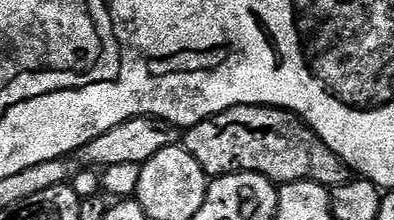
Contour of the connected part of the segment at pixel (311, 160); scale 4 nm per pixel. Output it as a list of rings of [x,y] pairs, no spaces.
[[[238,104],[236,108],[212,116],[210,120],[203,120],[186,129],[181,144],[189,154],[193,154],[193,158],[197,158],[197,166],[201,166],[201,170],[211,178],[228,176],[234,172],[256,172],[274,180],[279,186],[298,180],[312,180],[318,184],[326,184],[330,189],[353,178],[350,166],[337,158],[337,154],[333,154],[333,150],[329,150],[329,146],[321,142],[318,134],[305,121],[300,120],[294,112],[287,112],[283,108],[269,108],[266,104]]]

